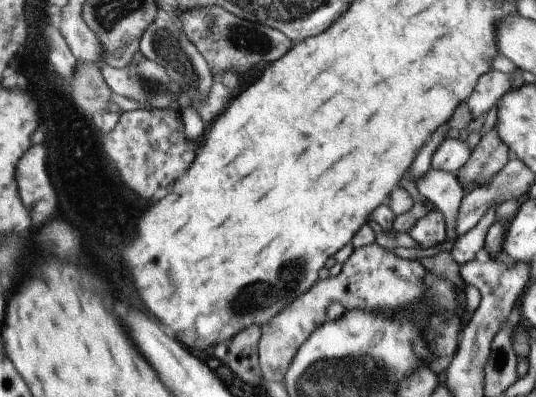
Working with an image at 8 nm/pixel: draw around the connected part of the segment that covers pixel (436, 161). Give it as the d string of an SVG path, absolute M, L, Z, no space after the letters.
M464 135L454 140L441 140L432 153L430 169L456 173L470 158L471 150L463 140Z

